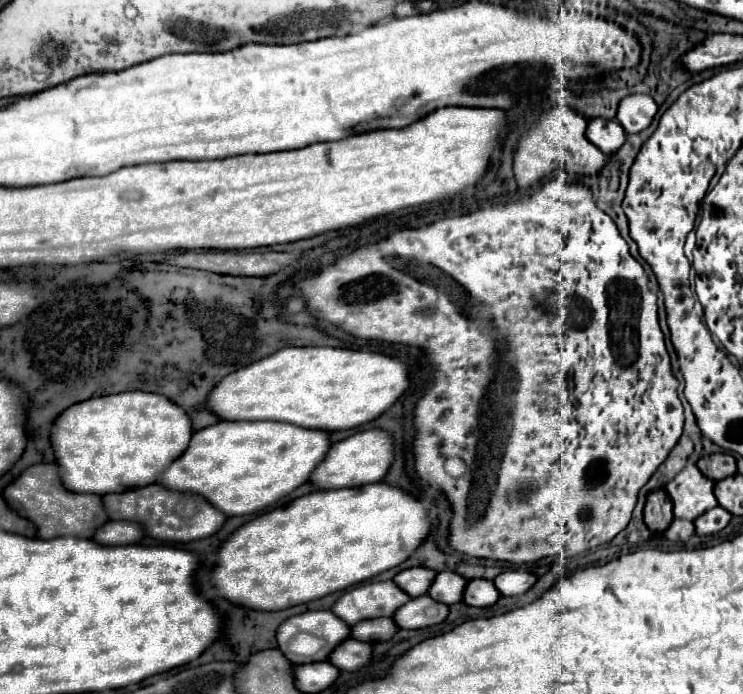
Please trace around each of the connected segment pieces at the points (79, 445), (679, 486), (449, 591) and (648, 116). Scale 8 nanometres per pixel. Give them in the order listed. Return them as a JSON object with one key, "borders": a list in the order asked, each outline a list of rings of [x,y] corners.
{"borders":[[[[131,391],[131,393],[117,393],[117,395],[95,397],[83,403],[75,403],[57,417],[55,427],[51,431],[51,443],[55,447],[55,459],[61,469],[63,485],[69,491],[79,489],[77,493],[109,495],[157,483],[159,475],[175,459],[179,459],[179,455],[183,455],[187,443],[191,441],[191,435],[193,429],[189,415],[179,405],[171,403],[171,399],[159,393]]],[[[689,463],[675,479],[667,483],[667,493],[673,501],[673,513],[677,519],[695,521],[705,511],[713,509],[717,503],[713,495],[713,481],[707,479],[697,465]]],[[[443,571],[443,573],[439,573],[435,577],[435,581],[433,581],[431,589],[429,589],[429,595],[435,601],[453,605],[453,603],[459,603],[463,599],[463,587],[465,585],[467,585],[467,579],[461,577],[459,573]]],[[[629,95],[619,103],[617,121],[623,125],[627,135],[635,135],[651,125],[655,113],[657,103],[649,95]]]]}

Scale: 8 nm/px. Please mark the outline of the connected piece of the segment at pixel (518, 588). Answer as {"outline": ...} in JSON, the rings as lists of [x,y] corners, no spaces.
{"outline":[[[505,571],[493,579],[499,593],[507,595],[507,597],[525,593],[535,581],[537,581],[537,577],[533,573],[527,573],[527,571]]]}

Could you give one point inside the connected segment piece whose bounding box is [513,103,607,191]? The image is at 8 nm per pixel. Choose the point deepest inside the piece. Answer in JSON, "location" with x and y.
{"location":[557,140]}

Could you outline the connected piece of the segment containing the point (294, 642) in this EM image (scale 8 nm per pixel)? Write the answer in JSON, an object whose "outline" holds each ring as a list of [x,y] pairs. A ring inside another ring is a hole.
{"outline":[[[307,611],[295,617],[289,617],[279,629],[277,629],[277,643],[279,649],[287,655],[291,663],[315,663],[325,661],[331,651],[341,645],[345,639],[349,639],[351,627],[343,623],[333,611]]]}

